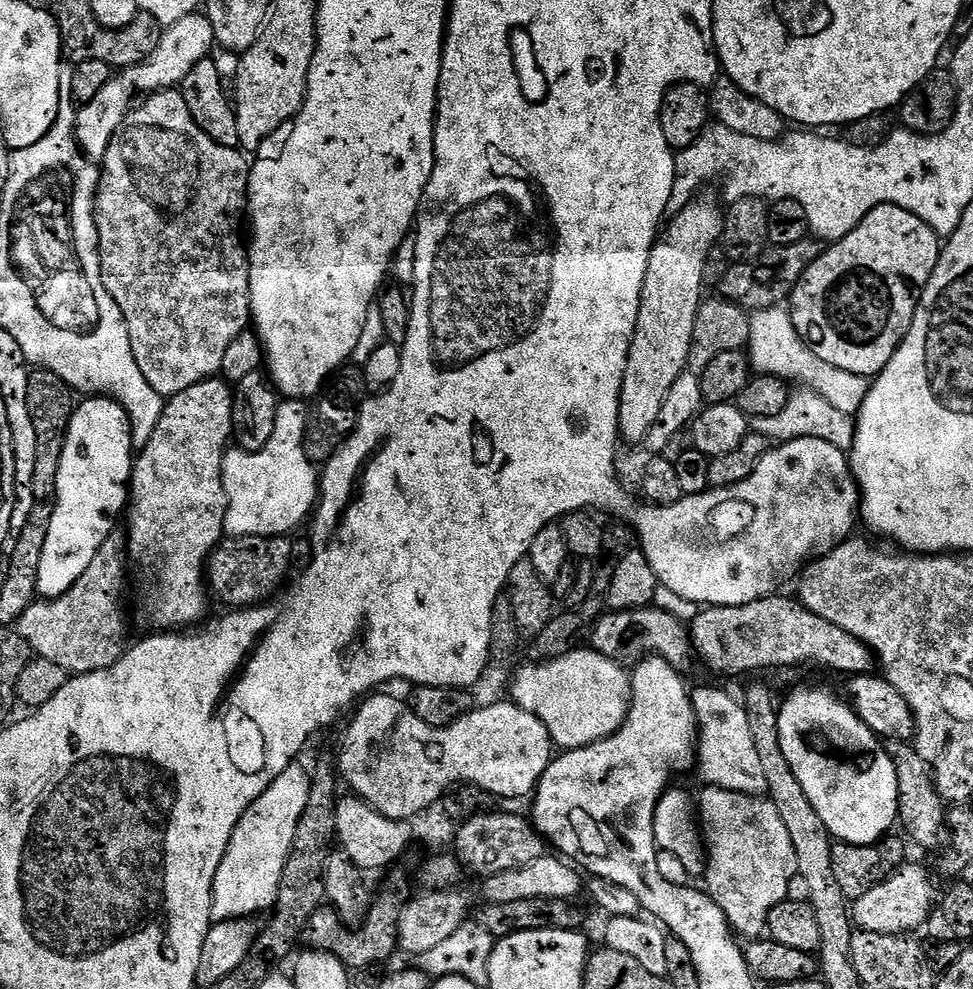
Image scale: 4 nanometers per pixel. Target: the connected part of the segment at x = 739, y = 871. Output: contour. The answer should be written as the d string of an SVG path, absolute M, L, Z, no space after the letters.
M705 787L703 791L700 800L698 796L698 823L708 858L706 891L726 914L733 933L741 937L744 935L744 938L763 937L768 930L770 910L788 899L787 887L797 873L798 858L794 852L794 842L790 842L790 834L772 800L764 796L731 792L725 788Z

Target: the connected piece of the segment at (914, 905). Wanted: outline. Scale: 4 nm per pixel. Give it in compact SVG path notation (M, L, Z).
M905 862L898 871L888 876L874 890L866 890L862 898L858 898L851 905L853 925L859 931L873 932L874 934L901 934L915 933L915 928L927 925L928 916L932 913L938 899L936 884L932 876L920 864Z

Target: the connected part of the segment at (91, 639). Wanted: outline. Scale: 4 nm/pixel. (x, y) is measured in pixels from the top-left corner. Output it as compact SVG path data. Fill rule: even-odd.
M114 530L102 542L102 550L94 554L94 562L86 574L58 598L37 599L18 622L23 640L32 647L33 653L49 659L69 674L84 676L87 672L106 670L114 666L126 651L124 639L128 628L124 625L124 575L130 572L128 563L128 537L123 531Z

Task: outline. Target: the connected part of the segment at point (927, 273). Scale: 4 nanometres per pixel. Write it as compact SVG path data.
M883 204L858 222L850 234L829 243L820 257L802 274L790 297L790 313L797 334L810 351L839 369L867 378L880 375L904 341L914 322L916 307L936 269L942 247L941 237L922 218L893 204Z

